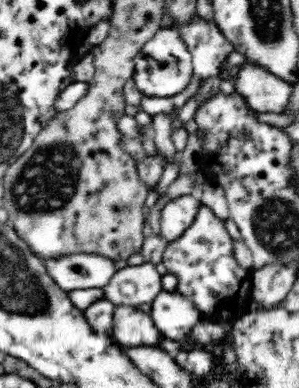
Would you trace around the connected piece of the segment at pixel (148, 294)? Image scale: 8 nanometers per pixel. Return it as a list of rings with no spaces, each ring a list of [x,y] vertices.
[[[154,264],[123,266],[112,276],[108,285],[102,287],[102,297],[114,305],[138,308],[142,304],[152,304],[163,290],[161,275]]]

